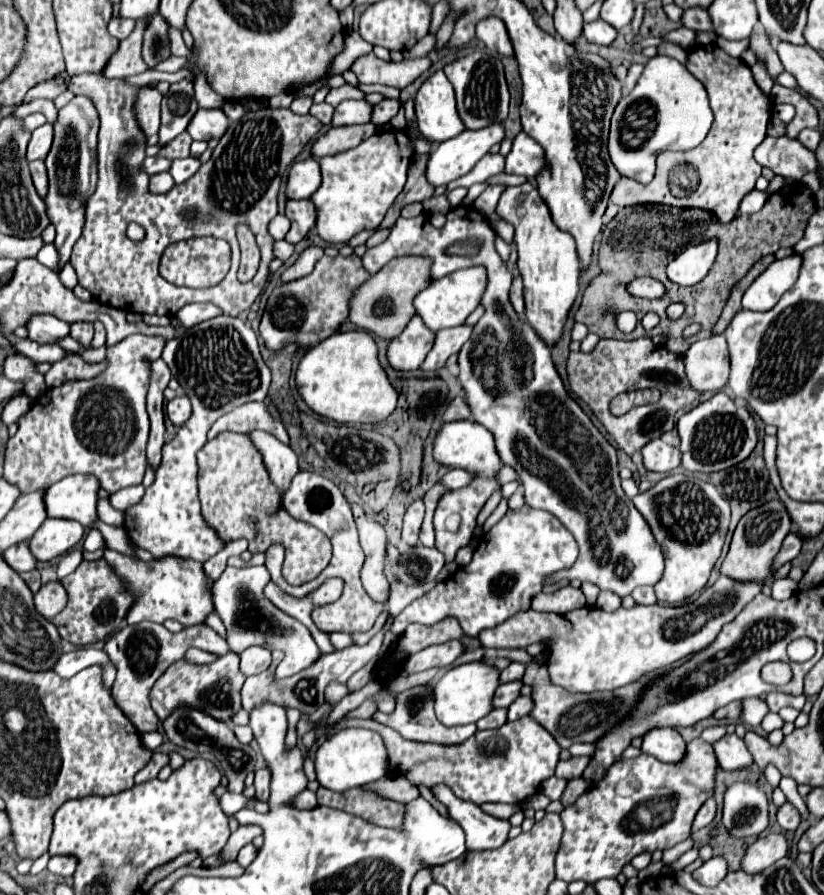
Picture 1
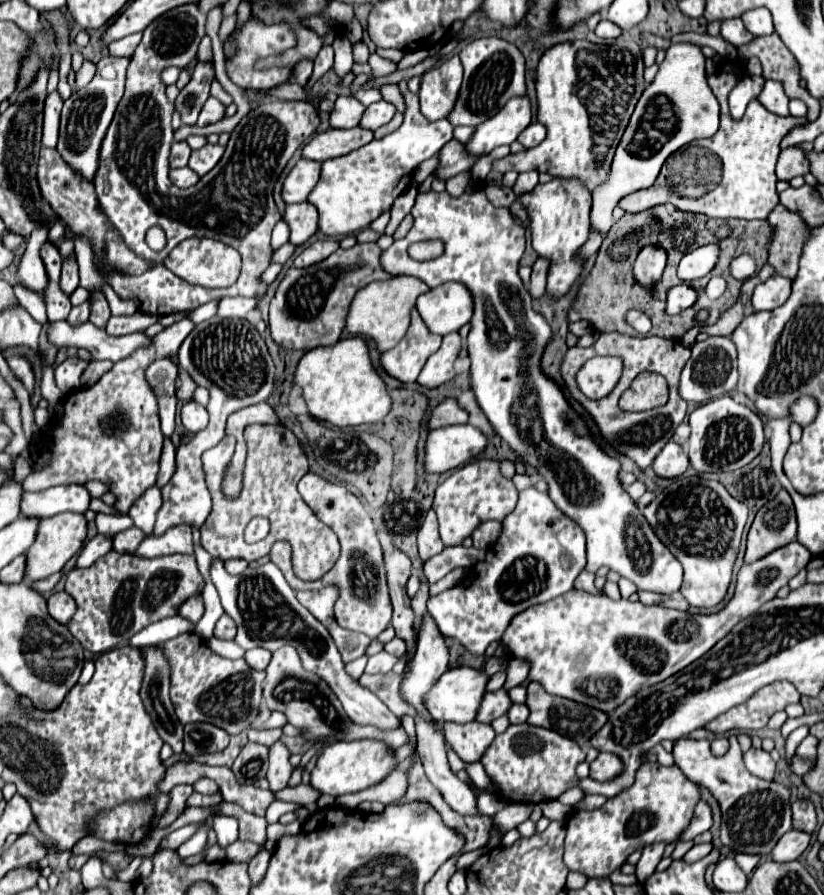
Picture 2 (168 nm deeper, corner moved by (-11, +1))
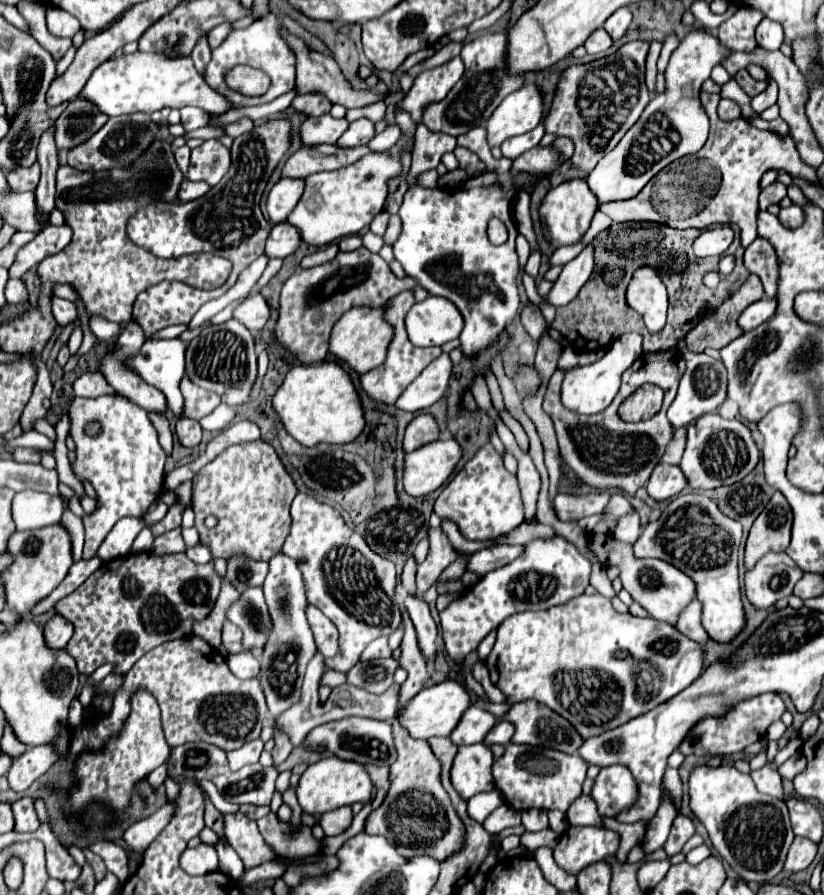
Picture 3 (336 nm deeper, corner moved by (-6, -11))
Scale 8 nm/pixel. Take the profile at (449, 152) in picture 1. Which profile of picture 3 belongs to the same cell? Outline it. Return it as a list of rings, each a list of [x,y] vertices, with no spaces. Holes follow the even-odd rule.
[[[527,83],[519,91],[507,95],[487,121],[489,147],[499,147],[501,141],[535,129],[541,121],[541,107],[541,93],[535,83]]]

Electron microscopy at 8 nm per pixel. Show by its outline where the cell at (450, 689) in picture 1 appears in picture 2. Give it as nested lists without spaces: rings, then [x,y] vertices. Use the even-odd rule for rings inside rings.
[[[468,665],[454,667],[454,669],[448,669],[446,673],[442,673],[442,677],[438,677],[438,681],[432,685],[430,693],[426,693],[422,703],[426,705],[426,711],[430,713],[430,717],[434,721],[468,723],[468,721],[474,721],[474,717],[476,717],[478,705],[482,701],[484,691],[486,691],[486,683],[488,683],[488,677],[482,671],[472,669]]]

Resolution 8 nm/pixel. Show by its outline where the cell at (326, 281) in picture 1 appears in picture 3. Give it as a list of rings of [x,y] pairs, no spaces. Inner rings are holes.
[[[359,247],[351,253],[337,253],[337,257],[315,269],[293,273],[279,297],[279,319],[275,325],[275,339],[301,363],[319,363],[329,355],[329,335],[335,321],[353,305],[379,307],[395,295],[413,289],[417,283],[411,277],[395,277],[379,253]]]

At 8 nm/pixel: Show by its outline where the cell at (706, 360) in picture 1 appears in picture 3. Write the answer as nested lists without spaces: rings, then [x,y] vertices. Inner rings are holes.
[[[683,351],[683,359],[687,367],[681,377],[677,397],[667,411],[667,419],[675,425],[675,429],[685,427],[693,423],[697,417],[715,411],[727,397],[727,369],[721,359],[713,359],[705,353],[691,353],[691,351]]]

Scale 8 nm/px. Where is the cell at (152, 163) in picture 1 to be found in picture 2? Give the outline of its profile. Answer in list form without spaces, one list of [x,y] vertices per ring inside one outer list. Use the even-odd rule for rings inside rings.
[[[174,141],[172,155],[170,155],[170,167],[184,167],[190,157],[190,147],[186,141]]]

